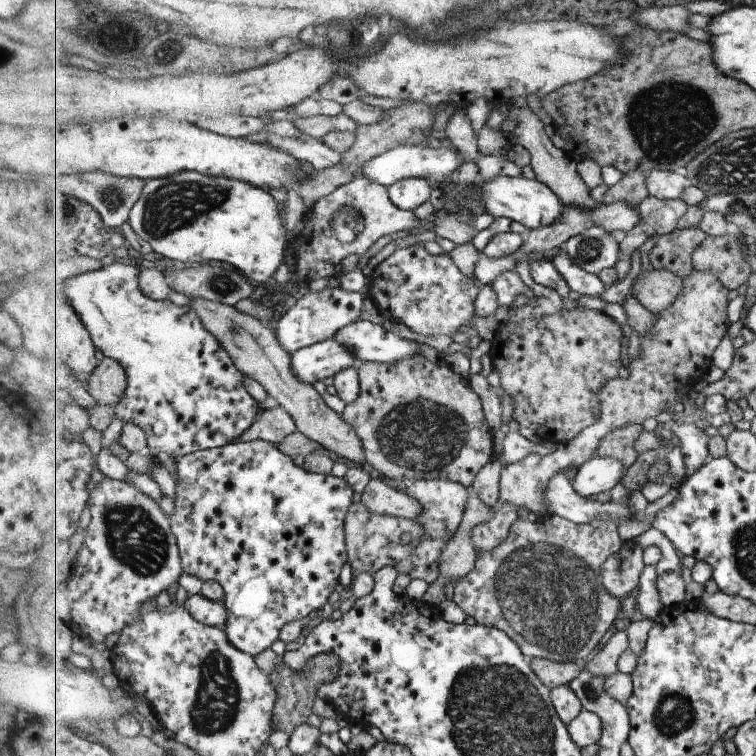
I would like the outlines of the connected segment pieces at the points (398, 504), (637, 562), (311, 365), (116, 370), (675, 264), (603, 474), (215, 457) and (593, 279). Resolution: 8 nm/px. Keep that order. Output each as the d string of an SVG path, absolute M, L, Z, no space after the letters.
M380 478L372 480L368 488L365 488L362 502L373 514L380 516L389 515L416 521L423 512L423 504L415 496L388 486Z
M635 539L626 541L623 550L613 554L601 568L605 588L611 596L629 599L629 594L639 587L640 579L645 571L645 545Z
M330 339L303 348L292 355L293 370L297 376L307 382L315 384L325 378L334 378L347 368L359 369L362 361L357 360L357 354L339 340Z
M101 356L86 389L98 406L116 406L128 390L128 372L117 360Z
M700 227L697 228L677 228L671 234L665 236L656 236L656 245L650 252L650 262L654 269L657 270L669 270L673 274L682 279L691 276L694 272L693 256L695 250L708 238L709 236L703 232Z
M596 456L577 471L574 488L585 498L613 490L622 483L625 464L617 458Z
M256 439L253 441L239 442L227 445L225 447L216 447L213 449L206 449L195 452L193 454L186 455L185 457L181 457L177 460L177 498L174 500L176 503L175 513L170 517L172 522L172 530L176 535L178 546L180 547L180 556L181 562L184 566L184 572L186 574L192 575L200 579L202 582L205 581L213 581L217 580L224 589L224 604L228 607L229 610L229 620L226 624L226 634L228 635L229 640L232 644L242 652L251 654L252 656L257 656L257 654L261 654L261 652L265 652L267 648L272 649L273 644L280 640L281 630L284 629L286 625L289 625L289 622L296 622L297 620L307 621L311 616L315 615L319 612L325 604L334 600L337 592L337 585L339 585L339 574L341 574L341 568L349 561L349 552L348 546L346 543L346 519L345 516L348 516L349 510L352 508L353 503L353 494L355 494L355 490L351 487L351 484L347 482L345 477L335 477L333 474L320 474L320 473L312 473L311 471L307 471L303 466L297 466L295 462L293 462L293 458L291 456L287 456L279 449L277 444L274 444L270 441L265 441L262 439Z
M560 248L560 252L552 258L557 271L565 278L573 292L589 297L600 296L608 287L599 279L598 275L589 274L583 267L573 263L573 258Z

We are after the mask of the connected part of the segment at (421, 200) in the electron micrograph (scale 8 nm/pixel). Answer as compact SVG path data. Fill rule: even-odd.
M412 177L395 182L388 190L392 202L397 207L414 212L419 206L431 200L431 190L434 187L429 180Z

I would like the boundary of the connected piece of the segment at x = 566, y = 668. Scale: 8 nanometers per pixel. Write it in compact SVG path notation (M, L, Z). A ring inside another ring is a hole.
M534 657L530 661L537 676L551 690L570 685L584 671L583 664L577 662L557 662L542 657Z

